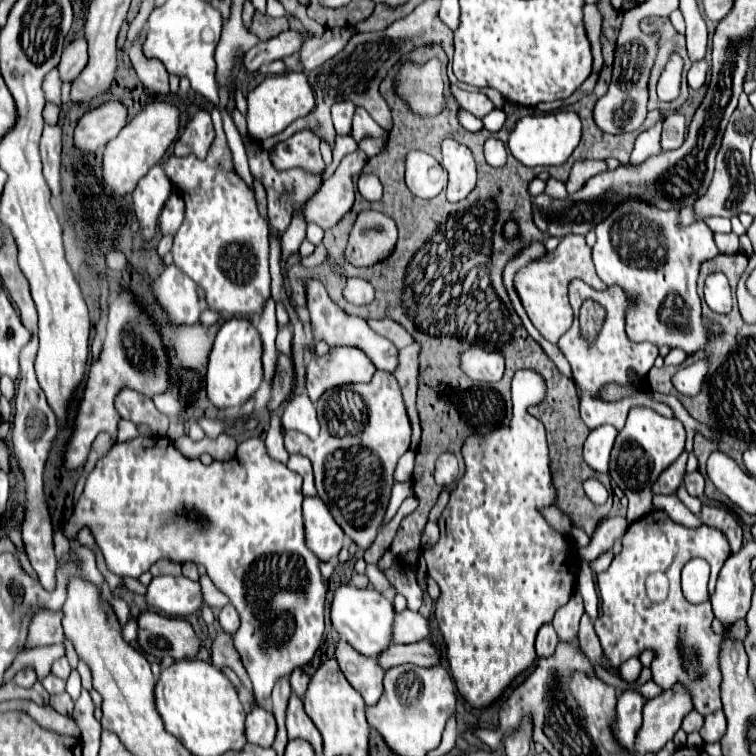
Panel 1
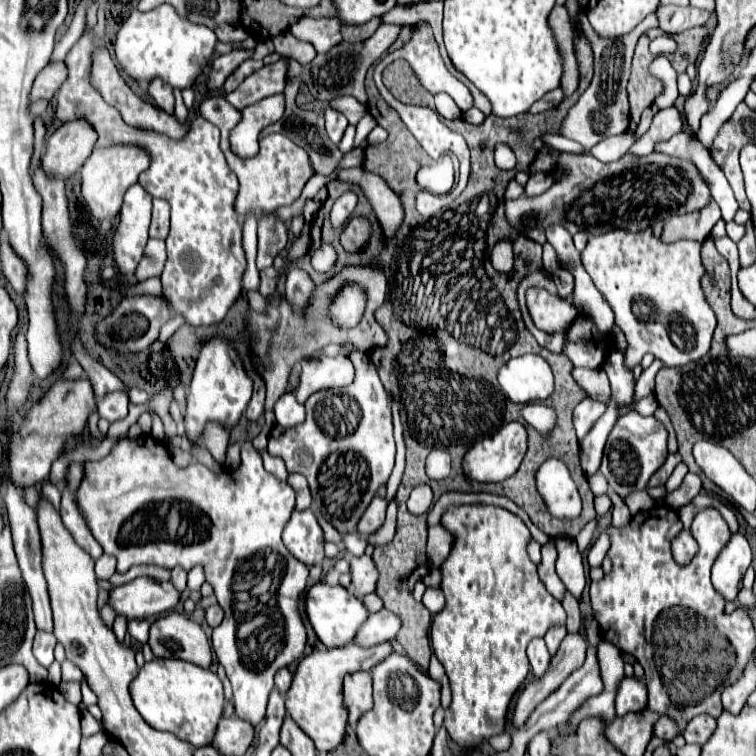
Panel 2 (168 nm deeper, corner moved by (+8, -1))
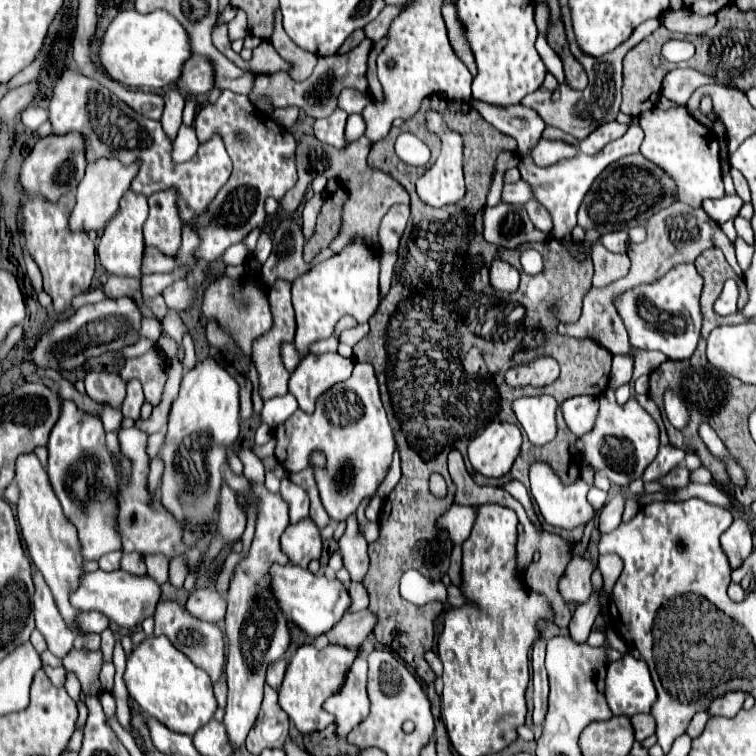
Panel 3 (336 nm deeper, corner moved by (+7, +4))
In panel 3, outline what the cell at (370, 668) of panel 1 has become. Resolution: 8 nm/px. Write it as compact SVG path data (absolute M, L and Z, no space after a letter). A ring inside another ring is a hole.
M359 656L347 672L345 684L339 694L325 702L325 710L335 716L337 734L347 736L367 714L369 714L369 694L367 694L367 660Z

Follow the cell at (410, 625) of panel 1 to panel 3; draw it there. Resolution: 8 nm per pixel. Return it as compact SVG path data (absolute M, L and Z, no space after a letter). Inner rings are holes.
M369 610L347 612L341 618L341 622L327 634L327 638L335 644L357 648L369 638L369 634L373 634L375 626L377 626L377 616L373 616L373 612Z

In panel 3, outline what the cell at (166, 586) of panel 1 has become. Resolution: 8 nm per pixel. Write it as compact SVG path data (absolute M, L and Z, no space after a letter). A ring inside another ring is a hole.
M97 570L97 572L83 576L77 592L71 594L71 604L83 612L99 610L111 622L115 622L123 628L135 628L137 624L141 624L147 616L151 616L155 612L159 598L161 598L161 584L155 582L149 574L133 576L125 570L115 570L115 572Z

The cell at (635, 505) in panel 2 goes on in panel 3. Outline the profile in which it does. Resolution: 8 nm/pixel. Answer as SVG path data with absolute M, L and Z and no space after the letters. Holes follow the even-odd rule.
M617 492L605 504L605 508L599 514L599 530L601 532L611 532L611 530L615 530L619 526L621 514L623 514L623 508L625 508L625 500L627 500L627 494L625 492Z

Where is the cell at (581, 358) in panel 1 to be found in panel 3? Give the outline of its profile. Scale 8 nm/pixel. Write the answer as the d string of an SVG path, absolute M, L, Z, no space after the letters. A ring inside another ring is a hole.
M573 396L565 400L561 408L571 432L575 432L577 436L583 436L593 430L593 424L599 412L599 400L595 396Z

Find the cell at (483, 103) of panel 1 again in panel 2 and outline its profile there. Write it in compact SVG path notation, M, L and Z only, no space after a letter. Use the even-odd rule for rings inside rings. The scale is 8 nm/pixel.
M422 21L416 23L416 25L412 27L412 37L410 37L410 41L408 41L406 45L402 45L400 49L388 53L388 55L376 65L376 69L374 69L374 81L376 81L376 87L378 87L380 95L384 97L384 101L386 101L388 105L396 107L396 99L394 99L392 95L388 97L388 89L386 89L384 83L382 83L382 69L384 69L388 63L392 63L394 59L400 59L400 57L402 57L402 59L408 59L408 63L410 63L414 75L418 77L420 85L422 85L428 93L432 93L432 95L436 95L436 93L448 93L448 95L454 99L454 103L456 103L462 111L466 111L466 109L472 107L472 95L470 95L468 87L466 87L462 81L458 81L458 79L446 69L446 65L444 65L444 61L442 61L442 57L440 57L440 53L438 53L438 43L436 43L434 35L432 35L430 23L426 23L426 21L424 21L424 23L422 23Z

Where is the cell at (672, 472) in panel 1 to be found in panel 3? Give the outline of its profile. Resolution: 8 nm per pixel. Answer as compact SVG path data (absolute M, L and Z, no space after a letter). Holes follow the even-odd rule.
M667 444L667 446L661 446L657 458L647 466L645 474L643 474L643 482L653 482L653 480L659 480L663 478L665 474L669 474L675 466L679 466L685 458L685 452Z

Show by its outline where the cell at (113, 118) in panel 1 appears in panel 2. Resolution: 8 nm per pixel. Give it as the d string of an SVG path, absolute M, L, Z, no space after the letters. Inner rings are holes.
M70 121L58 127L46 141L42 171L48 177L74 177L96 143L96 131L86 121Z

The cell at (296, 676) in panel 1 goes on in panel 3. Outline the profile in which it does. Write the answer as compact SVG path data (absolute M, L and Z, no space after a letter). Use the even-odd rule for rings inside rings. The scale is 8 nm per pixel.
M277 660L277 662L273 662L271 666L269 666L269 670L267 670L267 684L271 686L271 688L279 688L281 686L281 680L283 680L283 676L285 676L285 668L287 668L287 664L285 664L285 660Z

